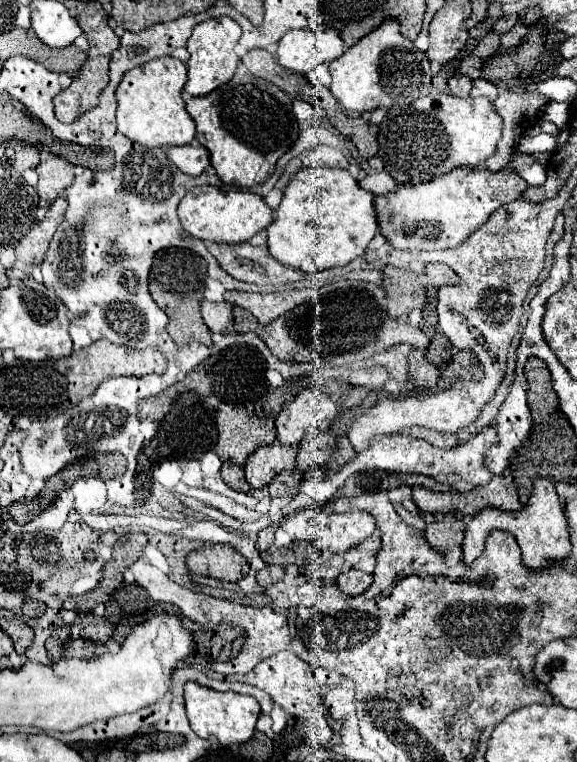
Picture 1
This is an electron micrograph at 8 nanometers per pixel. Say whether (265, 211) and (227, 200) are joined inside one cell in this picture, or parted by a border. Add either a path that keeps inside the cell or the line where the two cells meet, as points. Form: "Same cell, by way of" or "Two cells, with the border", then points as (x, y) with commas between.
Same cell, by way of (261, 205), (247, 203)

